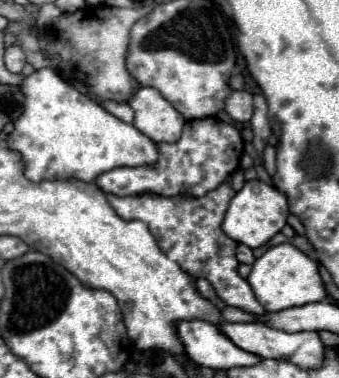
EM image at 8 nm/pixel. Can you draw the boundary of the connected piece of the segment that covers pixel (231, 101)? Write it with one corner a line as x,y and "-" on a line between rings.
233,91
225,99
225,111
231,119
239,123
249,121
249,117
253,115
253,95
247,91

